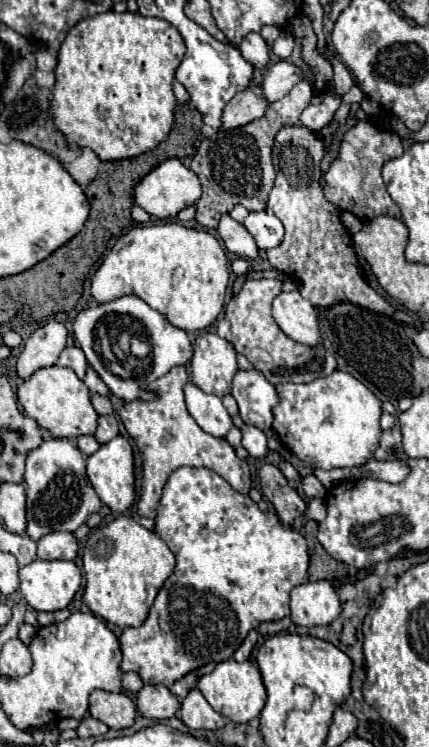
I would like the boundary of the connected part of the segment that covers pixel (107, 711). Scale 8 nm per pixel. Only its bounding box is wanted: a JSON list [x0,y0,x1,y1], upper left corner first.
[89,689,135,729]

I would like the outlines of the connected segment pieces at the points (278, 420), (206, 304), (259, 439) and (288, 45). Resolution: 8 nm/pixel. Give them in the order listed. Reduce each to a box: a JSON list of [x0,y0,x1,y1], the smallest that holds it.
[[273,369,381,471],[91,223,229,331],[241,425,267,457],[273,31,293,59]]

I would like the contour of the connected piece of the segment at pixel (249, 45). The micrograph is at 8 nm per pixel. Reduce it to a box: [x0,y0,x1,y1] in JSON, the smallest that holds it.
[239,33,269,69]

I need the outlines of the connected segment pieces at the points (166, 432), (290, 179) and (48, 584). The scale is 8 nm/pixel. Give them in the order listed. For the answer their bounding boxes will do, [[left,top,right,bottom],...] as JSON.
[[119,367,251,517],[267,125,395,315],[19,561,81,611]]

